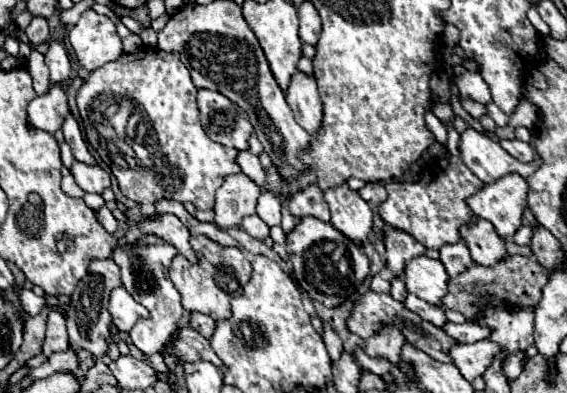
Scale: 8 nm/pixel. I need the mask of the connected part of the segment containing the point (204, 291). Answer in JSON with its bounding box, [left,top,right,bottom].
[170,236,252,320]

